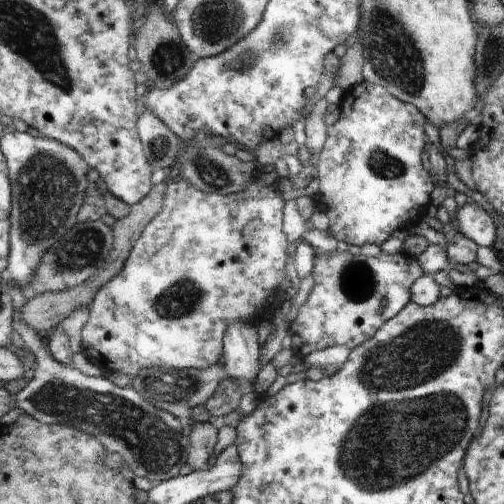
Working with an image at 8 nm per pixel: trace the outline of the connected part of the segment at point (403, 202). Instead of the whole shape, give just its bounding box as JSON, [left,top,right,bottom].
[315,81,434,247]

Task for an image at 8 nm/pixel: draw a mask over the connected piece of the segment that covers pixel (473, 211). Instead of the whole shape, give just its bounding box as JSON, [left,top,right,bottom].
[456,203,496,247]

